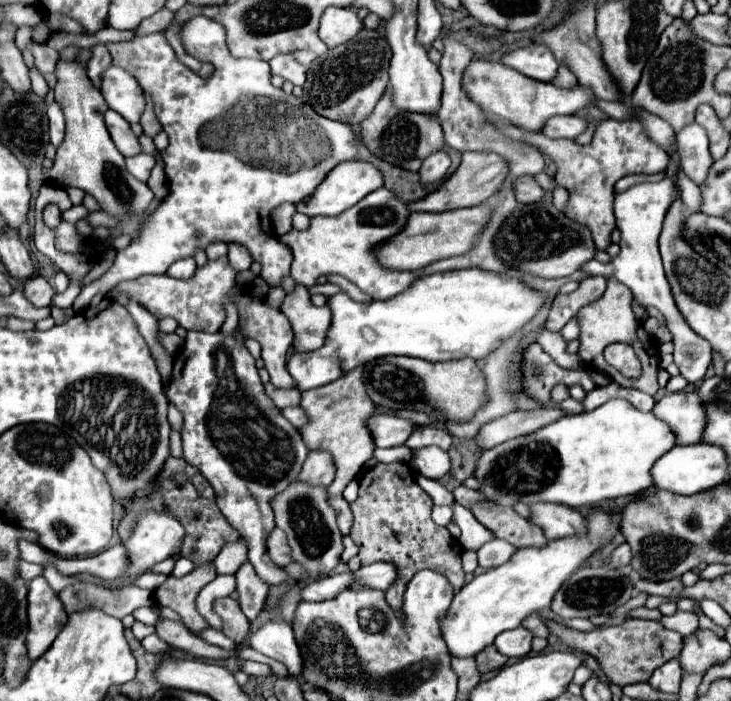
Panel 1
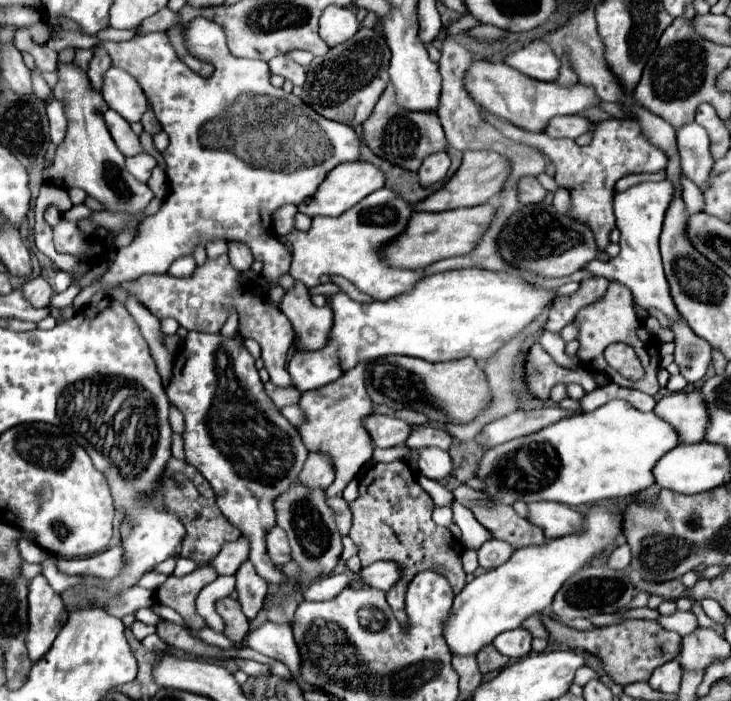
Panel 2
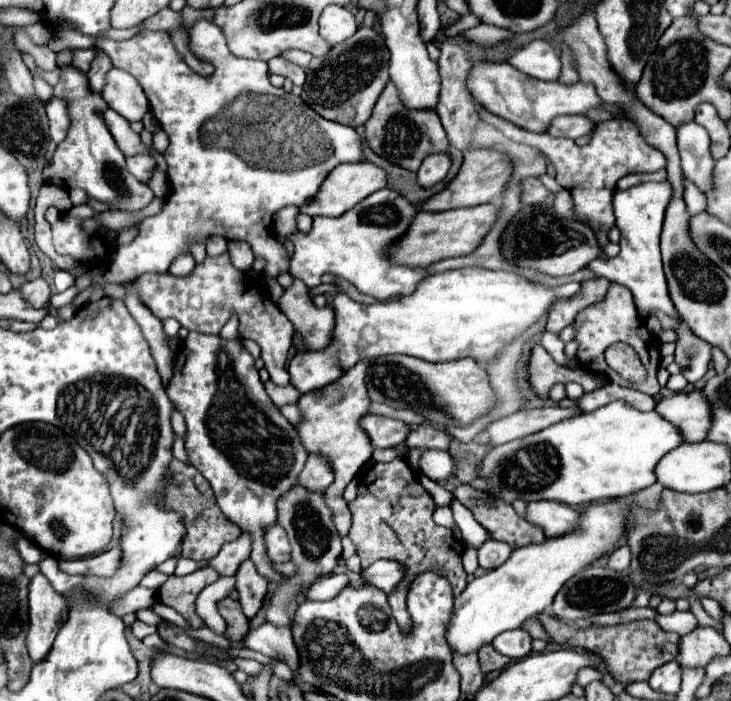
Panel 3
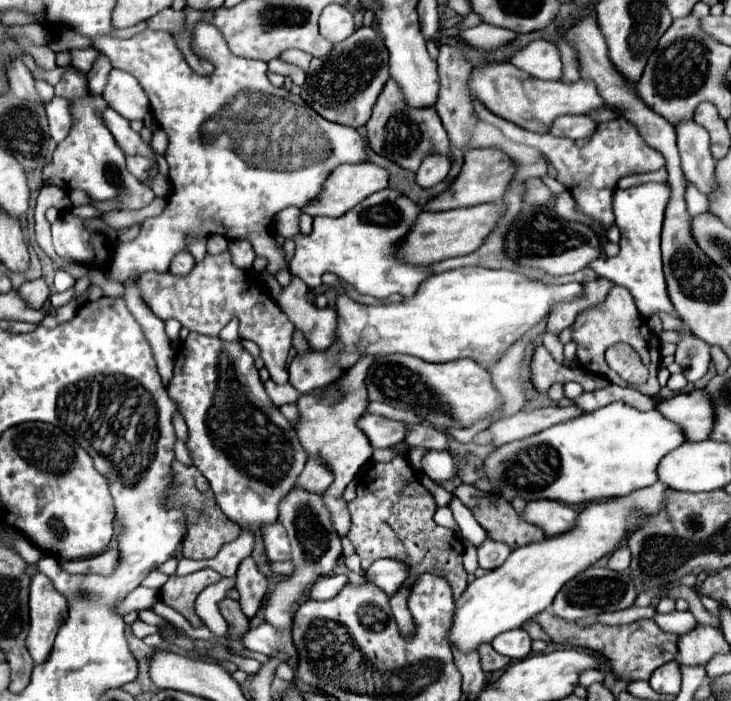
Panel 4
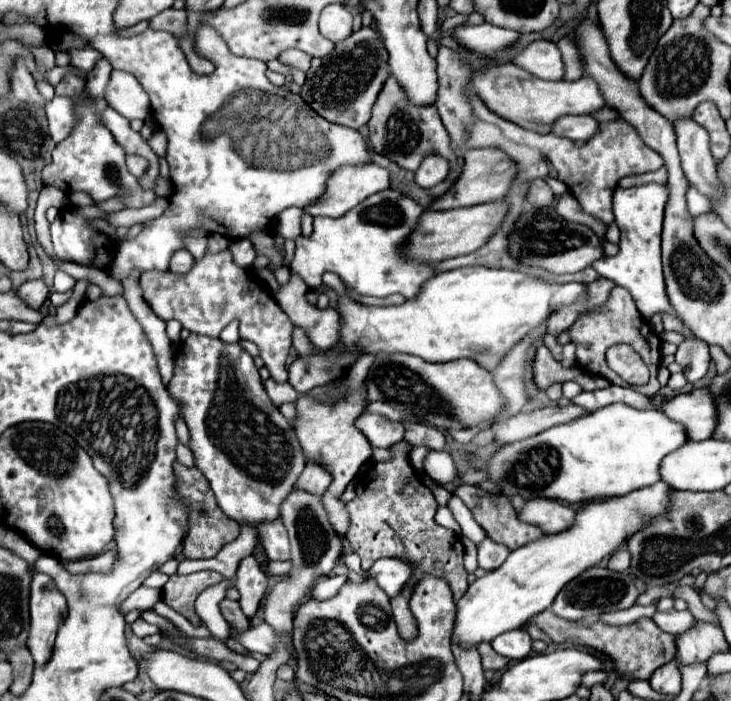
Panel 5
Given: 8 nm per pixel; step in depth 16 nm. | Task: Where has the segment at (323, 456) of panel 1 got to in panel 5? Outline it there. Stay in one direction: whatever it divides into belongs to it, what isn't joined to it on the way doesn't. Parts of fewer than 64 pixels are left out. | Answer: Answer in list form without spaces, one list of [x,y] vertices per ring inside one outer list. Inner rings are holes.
[[[308,460],[304,472],[300,474],[298,482],[294,484],[296,488],[304,488],[306,492],[314,492],[316,496],[322,496],[326,488],[332,482],[332,474],[316,460]]]

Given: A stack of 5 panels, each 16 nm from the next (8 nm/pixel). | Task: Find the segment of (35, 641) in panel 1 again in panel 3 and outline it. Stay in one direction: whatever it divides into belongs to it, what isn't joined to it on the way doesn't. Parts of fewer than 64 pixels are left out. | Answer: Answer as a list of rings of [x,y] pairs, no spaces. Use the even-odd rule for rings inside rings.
[[[36,574],[30,580],[30,632],[26,636],[28,654],[34,662],[40,662],[48,650],[52,648],[52,642],[62,628],[64,620],[68,618],[68,608],[62,598],[46,580],[44,574]]]

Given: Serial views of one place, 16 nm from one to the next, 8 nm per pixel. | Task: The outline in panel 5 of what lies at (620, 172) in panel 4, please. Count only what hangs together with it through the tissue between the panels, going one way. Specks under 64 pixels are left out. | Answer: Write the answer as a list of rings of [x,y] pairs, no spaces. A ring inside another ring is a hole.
[[[616,118],[612,122],[600,124],[600,132],[596,132],[582,148],[578,148],[568,138],[558,138],[552,134],[536,134],[510,122],[502,122],[500,126],[508,126],[508,134],[514,142],[540,150],[556,168],[558,180],[564,182],[570,194],[578,200],[580,210],[604,222],[604,226],[610,226],[614,222],[612,194],[618,180],[632,174],[652,172],[664,166],[664,158],[656,154],[652,148],[648,148],[640,138],[640,134],[636,132],[636,128],[632,128],[632,124],[628,124],[624,118]]]

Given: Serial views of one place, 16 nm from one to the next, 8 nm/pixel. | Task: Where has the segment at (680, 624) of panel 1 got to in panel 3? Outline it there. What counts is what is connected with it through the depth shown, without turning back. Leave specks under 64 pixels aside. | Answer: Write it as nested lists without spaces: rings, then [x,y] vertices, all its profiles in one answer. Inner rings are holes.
[[[678,610],[672,612],[672,614],[666,614],[666,616],[658,614],[656,622],[658,622],[664,630],[672,630],[672,632],[676,632],[676,634],[680,634],[680,636],[690,634],[690,632],[698,626],[698,620],[696,620],[696,616],[694,616],[692,612],[678,612]]]

